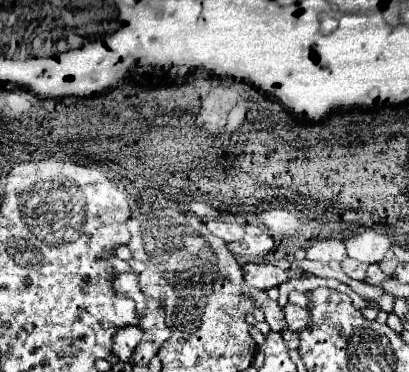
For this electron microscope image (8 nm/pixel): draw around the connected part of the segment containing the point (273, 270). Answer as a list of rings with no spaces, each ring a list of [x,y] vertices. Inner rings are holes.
[[[244,263],[242,273],[244,273],[244,279],[250,287],[264,289],[264,291],[270,287],[276,287],[288,279],[280,267],[262,265],[262,263]]]

